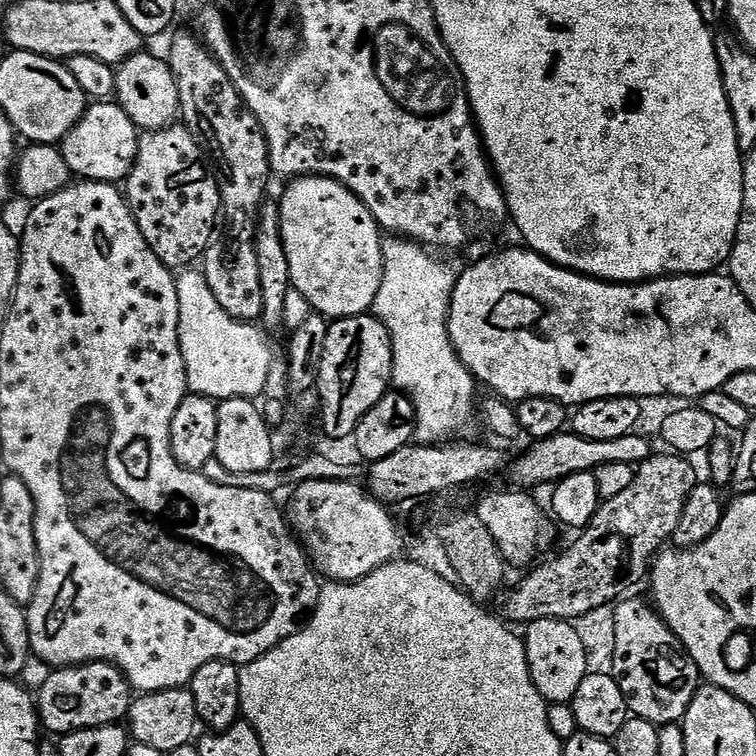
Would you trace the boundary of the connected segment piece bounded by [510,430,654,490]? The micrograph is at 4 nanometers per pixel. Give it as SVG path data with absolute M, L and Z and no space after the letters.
M571 430L559 432L545 440L535 441L529 452L524 452L520 457L515 457L511 465L513 485L524 490L536 490L539 484L555 486L560 481L570 478L570 474L582 474L583 472L595 472L598 466L606 466L606 462L626 462L633 466L639 466L653 455L654 448L648 445L648 440L641 434L623 436L622 438L610 438L610 442L594 442L590 438L582 438Z

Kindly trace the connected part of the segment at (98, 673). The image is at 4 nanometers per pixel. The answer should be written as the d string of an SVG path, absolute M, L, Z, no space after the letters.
M106 662L75 664L73 668L52 671L46 686L38 691L40 723L59 734L119 725L127 717L134 699L134 689L120 669Z

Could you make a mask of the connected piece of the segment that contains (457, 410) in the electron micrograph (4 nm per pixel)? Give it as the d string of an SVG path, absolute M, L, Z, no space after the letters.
M388 238L382 243L384 273L382 286L372 303L371 315L386 326L392 339L392 384L416 406L415 439L422 444L442 444L455 441L478 416L478 381L456 353L448 333L448 311L452 305L452 292L458 279L457 269L435 260L433 253L423 244L407 238Z

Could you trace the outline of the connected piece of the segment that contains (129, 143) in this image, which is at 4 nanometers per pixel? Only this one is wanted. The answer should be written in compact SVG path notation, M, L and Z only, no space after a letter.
M92 102L81 120L64 135L59 150L73 177L119 185L127 181L134 166L141 135L141 129L137 128L121 104Z

